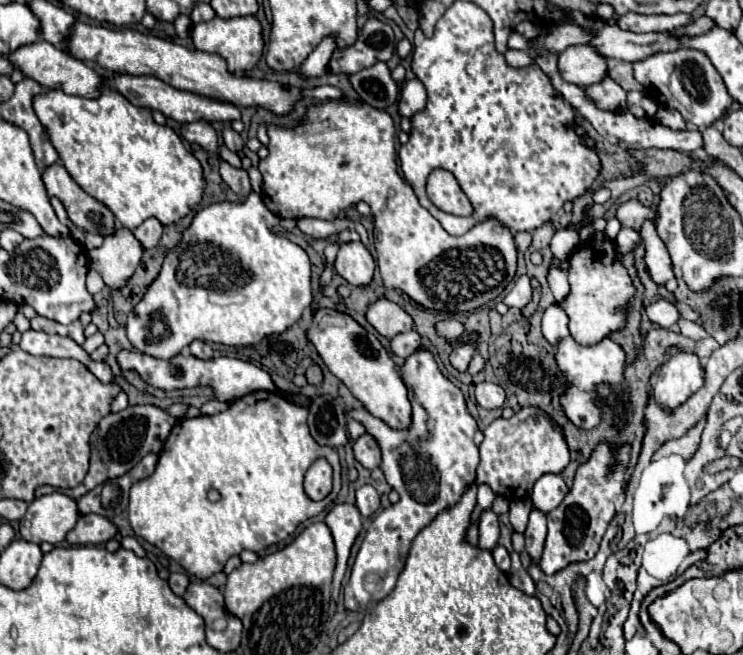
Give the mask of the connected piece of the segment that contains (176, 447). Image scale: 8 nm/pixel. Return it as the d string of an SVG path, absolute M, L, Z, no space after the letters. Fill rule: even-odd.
M263 390L263 392L251 392L251 394L243 396L243 398L231 400L231 402L229 402L229 408L223 410L223 412L219 412L219 414L179 420L179 422L173 426L173 430L171 430L171 434L169 434L169 438L167 438L167 442L165 442L161 454L159 454L159 462L157 462L157 466L155 466L155 472L153 472L149 478L145 478L145 480L141 480L141 482L137 482L137 484L131 486L131 494L129 494L129 522L131 522L131 528L135 530L137 536L145 538L147 542L151 542L151 544L157 546L159 550L163 550L169 558L177 560L187 572L191 572L191 574L195 574L197 578L205 580L205 578L209 578L211 574L221 572L223 566L225 566L225 562L227 562L227 558L233 556L233 554L239 554L243 548L245 548L245 550L253 550L253 552L261 552L261 550L265 550L267 546L285 540L285 538L287 538L289 534L293 534L295 528L297 528L301 522L305 522L309 516L315 516L315 514L319 514L321 510L325 510L327 506L331 506L333 500L335 500L335 496L337 496L337 492L339 492L339 488L341 488L341 466L339 466L337 450L335 450L335 448L329 448L329 446L319 446L319 444L311 438L309 426L307 426L307 408L305 408L305 406L297 406L297 404L285 400L279 392L267 392L267 390ZM317 458L325 458L325 460L331 464L331 468L333 468L333 490L331 490L331 494L329 494L327 498L323 498L323 500L319 500L319 502L311 500L311 498L305 494L305 486L303 486L305 472L309 470L309 466L311 466ZM211 488L215 488L217 492L221 492L221 500L219 500L219 502L209 502L209 500L207 500L207 492L209 492Z

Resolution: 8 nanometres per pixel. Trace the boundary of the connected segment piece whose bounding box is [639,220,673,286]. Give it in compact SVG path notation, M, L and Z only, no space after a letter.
M645 222L641 228L641 238L645 242L645 266L649 270L649 276L655 284L663 286L667 280L673 278L673 268L671 268L671 258L669 252L663 244L663 240L659 238L655 224L653 222Z

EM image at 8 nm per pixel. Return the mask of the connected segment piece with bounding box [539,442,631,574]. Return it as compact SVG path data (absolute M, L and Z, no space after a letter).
M603 442L595 446L591 458L577 466L573 486L565 500L547 514L547 540L539 566L545 574L555 574L567 564L591 560L599 550L599 542L607 524L615 516L615 496L625 488L625 472L631 462L631 444Z

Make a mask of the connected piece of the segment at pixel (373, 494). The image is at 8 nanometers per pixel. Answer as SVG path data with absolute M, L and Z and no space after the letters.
M361 486L357 490L357 508L363 518L369 518L379 508L379 494L373 486Z

